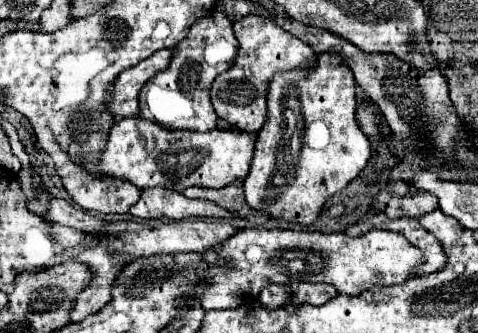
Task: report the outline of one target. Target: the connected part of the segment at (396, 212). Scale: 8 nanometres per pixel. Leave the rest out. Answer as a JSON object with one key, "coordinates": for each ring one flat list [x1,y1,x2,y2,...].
{"coordinates":[[408,182,408,194,396,196,388,190,380,190,372,202,374,208,384,210,390,218,402,218,402,216,422,216,436,210,438,198,426,190,414,188,412,182]]}

